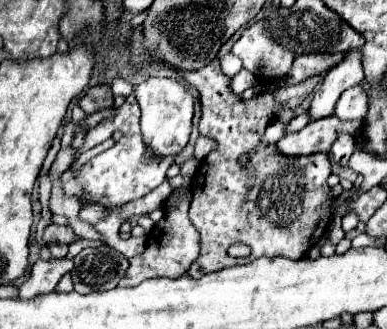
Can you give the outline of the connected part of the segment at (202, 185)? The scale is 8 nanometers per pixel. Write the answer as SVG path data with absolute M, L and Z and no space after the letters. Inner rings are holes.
M213 59L199 71L181 71L181 75L201 95L201 135L217 141L217 149L201 161L191 183L193 199L189 217L201 235L201 255L189 267L189 275L199 279L207 273L247 263L259 257L303 259L305 253L325 235L331 221L333 197L327 185L327 175L331 169L327 155L315 153L307 157L285 157L275 151L275 145L259 149L247 165L247 169L253 167L259 175L251 187L247 185L247 169L239 169L237 159L245 151L251 151L259 145L265 127L279 111L279 103L283 101L287 103L287 107L297 107L319 85L319 75L299 85L281 87L273 95L261 93L259 97L253 97L249 101L241 101L237 95L231 93L231 79L221 71L219 59ZM233 243L249 245L251 257L243 261L229 259L227 249Z

